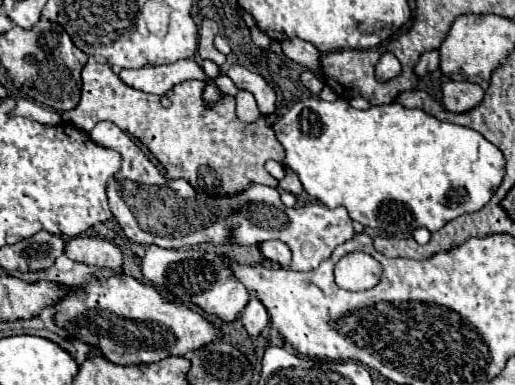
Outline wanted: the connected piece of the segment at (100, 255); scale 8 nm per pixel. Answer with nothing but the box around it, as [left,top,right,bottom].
[65,236,121,270]

